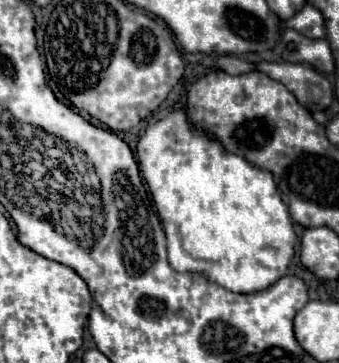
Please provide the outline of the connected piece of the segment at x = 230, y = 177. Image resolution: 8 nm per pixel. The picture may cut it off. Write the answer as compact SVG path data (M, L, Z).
M174 110L146 128L138 140L138 162L168 238L168 260L174 270L198 272L236 294L262 292L288 272L296 234L268 170L258 170L242 156L224 152L218 142L194 136L184 110Z

